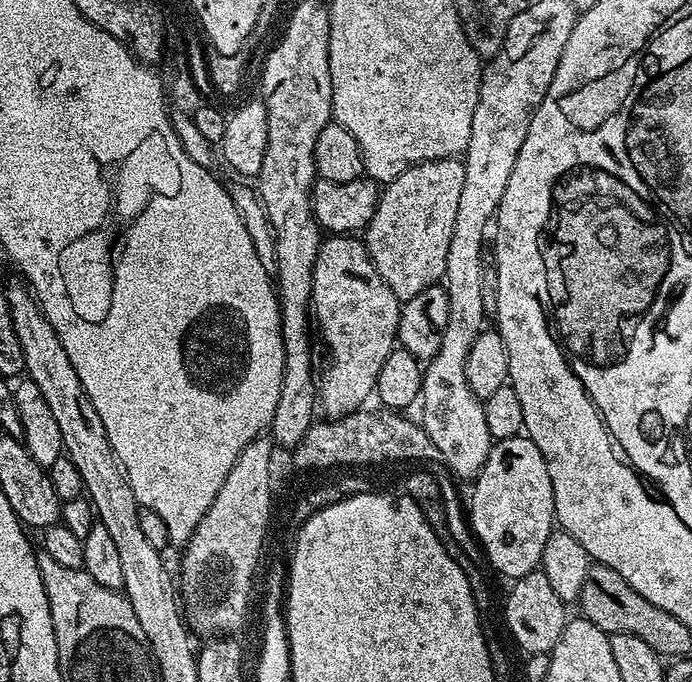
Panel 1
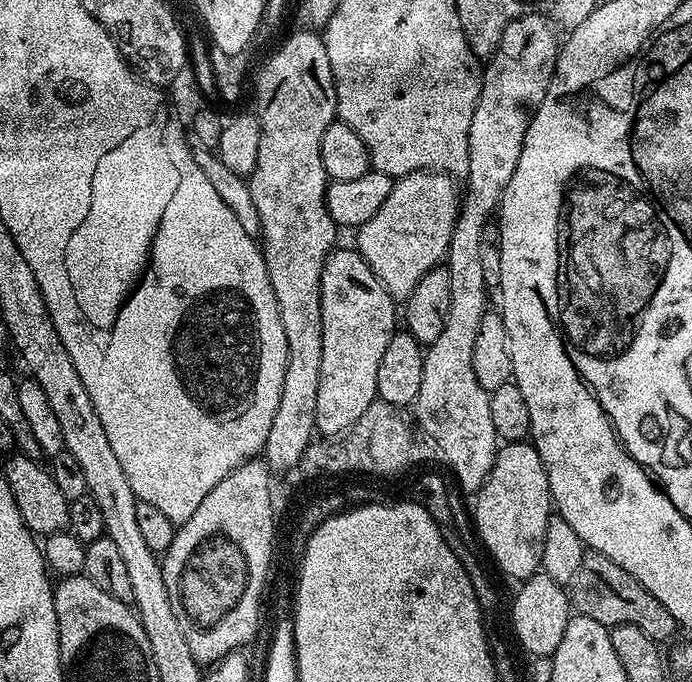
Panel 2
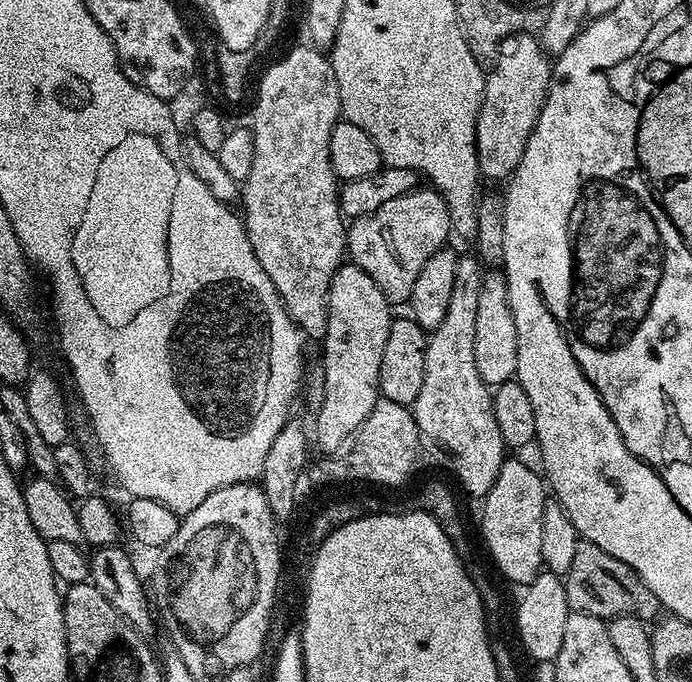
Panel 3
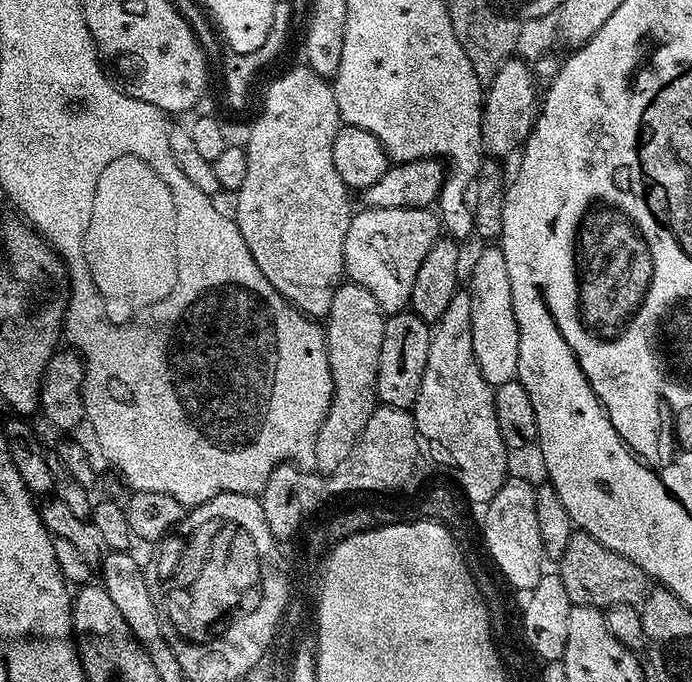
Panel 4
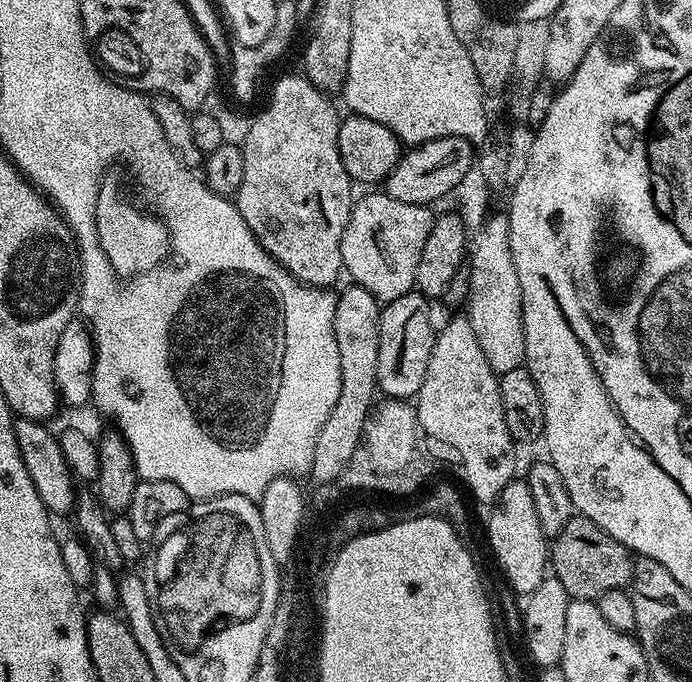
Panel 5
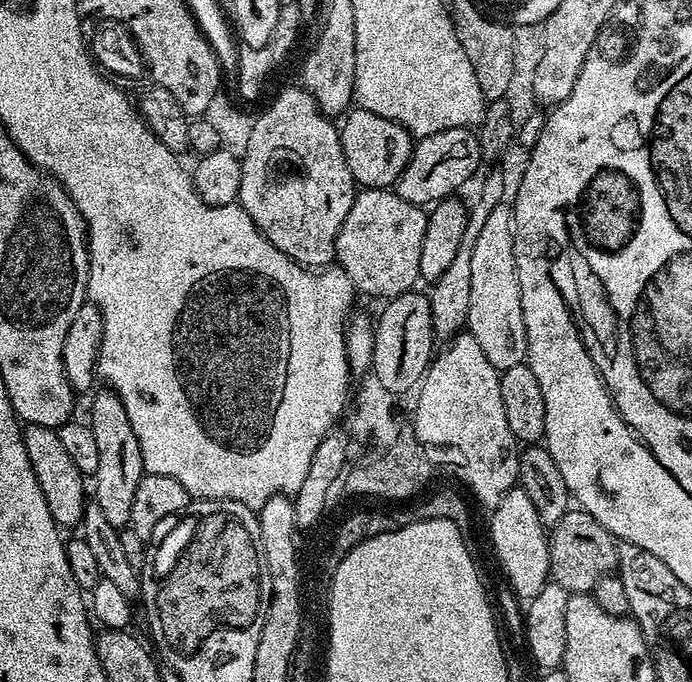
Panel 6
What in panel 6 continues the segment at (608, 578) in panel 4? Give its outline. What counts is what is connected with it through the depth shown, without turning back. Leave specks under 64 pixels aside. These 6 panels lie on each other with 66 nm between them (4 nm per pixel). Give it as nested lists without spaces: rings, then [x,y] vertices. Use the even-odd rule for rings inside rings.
[[[569,510],[557,524],[551,525],[548,537],[548,553],[551,579],[569,594],[588,594],[602,577],[615,573],[617,541],[583,510]]]

